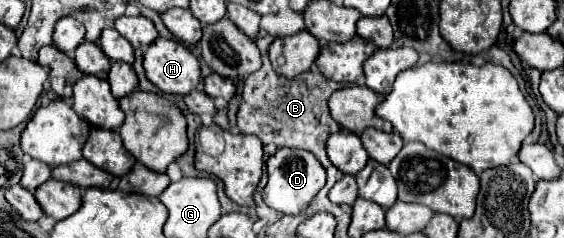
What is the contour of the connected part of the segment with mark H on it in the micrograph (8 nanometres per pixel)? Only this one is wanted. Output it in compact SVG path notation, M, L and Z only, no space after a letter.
M156 38L144 52L144 72L166 94L186 96L200 84L198 58L176 40Z

